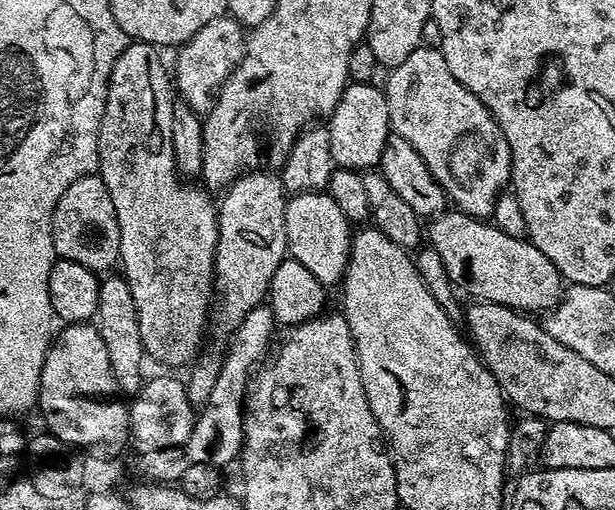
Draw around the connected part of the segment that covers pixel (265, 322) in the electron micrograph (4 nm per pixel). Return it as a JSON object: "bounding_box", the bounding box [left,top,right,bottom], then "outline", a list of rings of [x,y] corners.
{"bounding_box":[188,304,278,466],"outline":[[[261,304],[246,312],[242,324],[238,324],[238,328],[229,337],[226,353],[222,358],[222,372],[218,372],[214,392],[210,392],[207,406],[199,411],[196,427],[190,432],[188,441],[188,454],[192,454],[192,458],[201,458],[202,464],[216,466],[227,458],[235,459],[239,455],[244,441],[244,412],[250,385],[248,377],[251,376],[256,362],[263,360],[275,330],[278,330],[278,323],[272,315],[271,306]]]}

